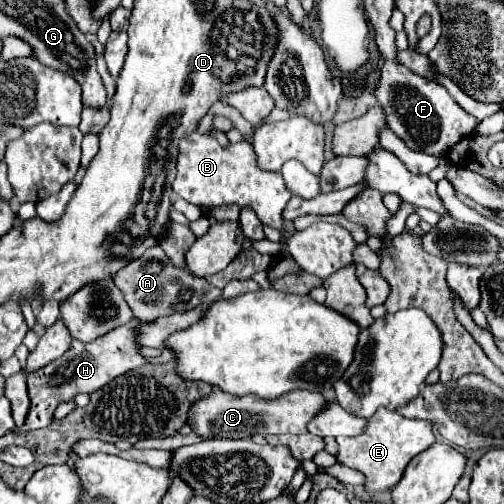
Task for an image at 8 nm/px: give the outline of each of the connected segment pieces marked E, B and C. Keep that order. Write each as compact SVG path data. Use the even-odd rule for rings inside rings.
M380 407L376 415L368 419L364 433L356 437L338 437L336 443L338 443L336 463L364 473L366 491L380 493L392 489L402 479L402 473L410 463L410 459L426 451L434 443L434 433L432 433L432 423L428 421L406 419L396 411L388 411Z
M188 133L180 141L178 155L178 175L172 183L176 195L186 199L192 205L214 209L220 205L240 205L252 207L258 219L274 229L282 229L282 211L290 201L290 191L284 187L284 179L280 173L266 173L258 169L254 149L248 141L228 143L228 147L220 147L220 143L204 133Z
M214 389L210 395L198 399L188 409L186 423L204 439L250 439L252 435L270 433L306 433L308 421L326 405L322 393L316 391L292 391L280 399L260 399L256 395L230 397L228 393Z

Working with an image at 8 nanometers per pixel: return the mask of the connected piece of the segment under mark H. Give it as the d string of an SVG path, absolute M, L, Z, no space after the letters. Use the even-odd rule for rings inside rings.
M130 321L122 327L116 327L112 329L110 333L102 335L100 339L96 341L90 341L90 343L82 343L82 341L72 341L70 349L56 361L52 361L50 365L34 371L28 375L28 395L30 395L30 411L26 415L26 421L22 427L16 427L14 431L34 431L34 429L42 429L42 427L48 427L52 423L52 417L54 417L54 411L60 403L66 403L66 401L74 401L76 395L80 393L92 393L92 391L98 391L100 387L108 385L112 379L136 369L136 367L142 367L146 361L144 357L138 353L138 347L136 347L136 327L138 327L138 321Z

